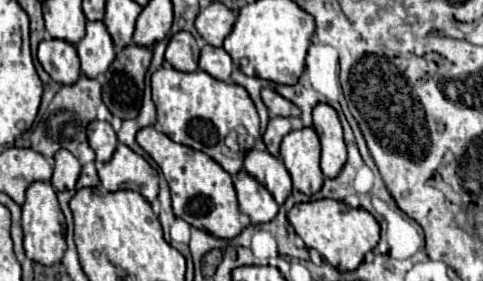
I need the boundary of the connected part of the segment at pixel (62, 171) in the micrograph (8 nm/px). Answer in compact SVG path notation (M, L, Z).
M65 149L57 151L55 155L55 173L51 179L51 185L57 191L73 191L75 183L81 175L81 163L77 161L77 157Z

